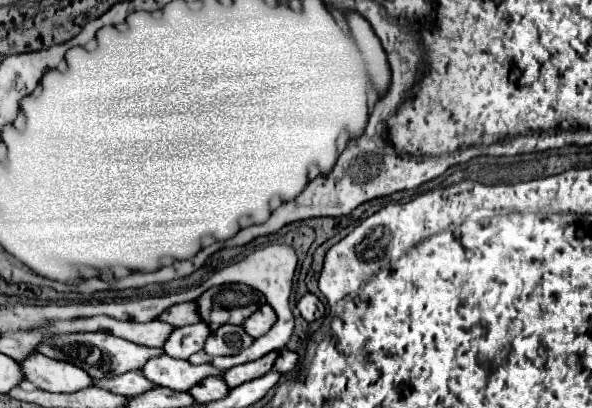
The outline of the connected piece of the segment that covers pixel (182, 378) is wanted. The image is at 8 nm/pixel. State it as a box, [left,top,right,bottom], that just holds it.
[140,354,222,392]

